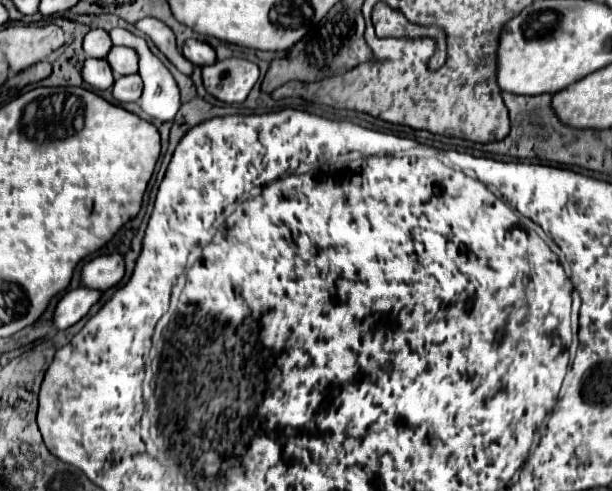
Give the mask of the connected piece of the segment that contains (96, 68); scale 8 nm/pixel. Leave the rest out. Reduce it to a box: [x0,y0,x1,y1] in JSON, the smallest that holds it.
[81,59,113,89]

